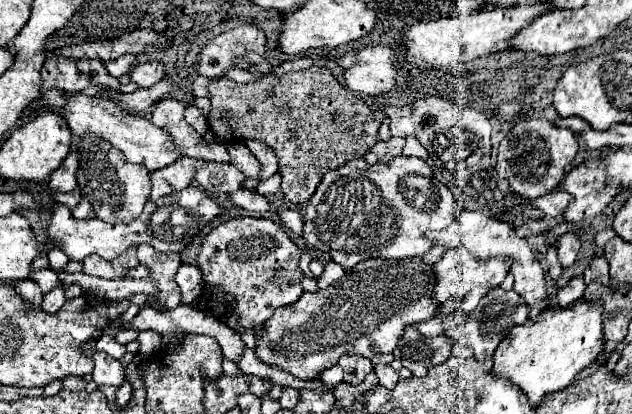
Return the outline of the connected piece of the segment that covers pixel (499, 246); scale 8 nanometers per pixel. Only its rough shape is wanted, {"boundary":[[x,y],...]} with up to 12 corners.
{"boundary":[[458,211],[434,245],[464,247],[480,261],[508,257],[514,289],[542,311],[542,267],[514,227]]}

